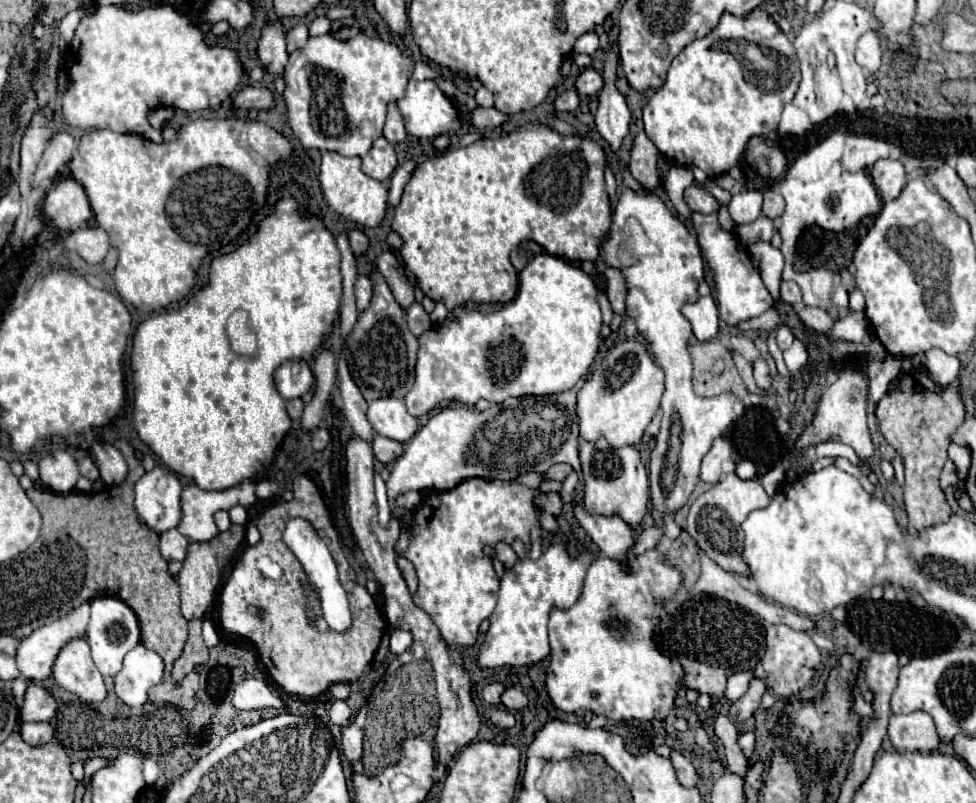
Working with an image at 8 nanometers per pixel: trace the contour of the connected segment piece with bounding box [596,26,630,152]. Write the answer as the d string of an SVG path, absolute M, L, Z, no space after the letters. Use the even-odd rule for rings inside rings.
M612 26L608 32L608 52L604 60L604 88L600 90L598 98L598 112L596 112L596 130L600 132L602 140L608 144L610 152L618 152L624 136L628 134L630 110L624 102L624 96L616 90L616 68L618 68L618 26Z

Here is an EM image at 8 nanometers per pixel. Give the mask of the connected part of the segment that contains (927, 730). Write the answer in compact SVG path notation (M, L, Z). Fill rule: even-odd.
M926 712L892 714L888 738L900 752L934 752L940 744L934 720Z

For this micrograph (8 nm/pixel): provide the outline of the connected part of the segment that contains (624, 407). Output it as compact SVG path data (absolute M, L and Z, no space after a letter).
M624 340L608 350L600 366L578 392L580 434L584 440L604 436L614 448L636 446L660 408L664 370L652 358L644 342Z

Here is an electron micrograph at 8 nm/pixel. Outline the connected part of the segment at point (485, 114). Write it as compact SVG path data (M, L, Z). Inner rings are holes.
M476 108L472 112L472 122L478 130L484 128L498 128L508 120L508 116L496 108Z

